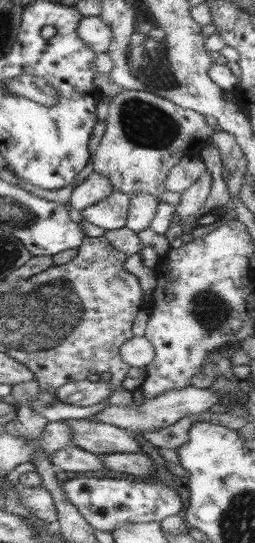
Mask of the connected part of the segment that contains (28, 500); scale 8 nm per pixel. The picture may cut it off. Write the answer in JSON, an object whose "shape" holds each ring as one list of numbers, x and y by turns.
{"shape":[[20,485,18,487,17,496,20,498,21,504,26,506,36,518,46,520,48,523,56,523,58,520,58,512,54,500,44,487,31,487]]}

